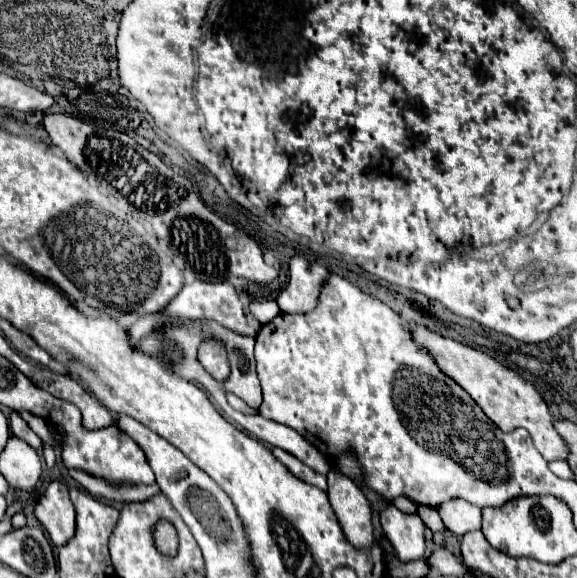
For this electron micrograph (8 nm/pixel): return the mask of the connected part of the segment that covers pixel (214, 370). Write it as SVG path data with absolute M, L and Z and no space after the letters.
M204 340L204 344L200 344L200 348L198 348L198 360L214 380L218 380L218 382L228 380L230 364L228 364L224 342Z

